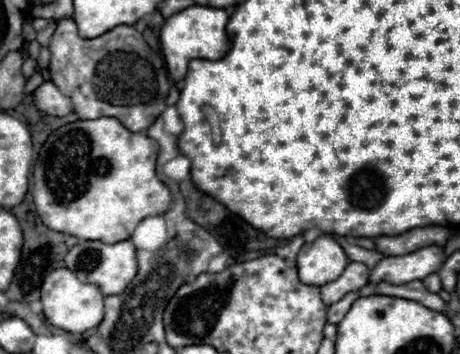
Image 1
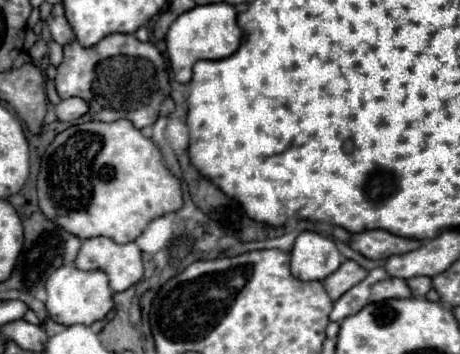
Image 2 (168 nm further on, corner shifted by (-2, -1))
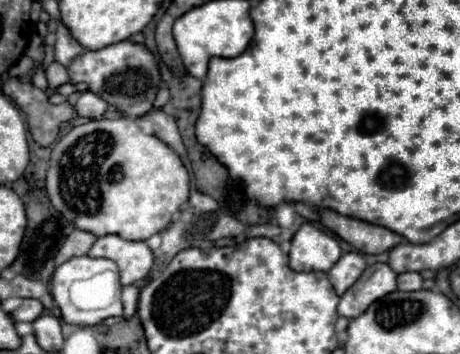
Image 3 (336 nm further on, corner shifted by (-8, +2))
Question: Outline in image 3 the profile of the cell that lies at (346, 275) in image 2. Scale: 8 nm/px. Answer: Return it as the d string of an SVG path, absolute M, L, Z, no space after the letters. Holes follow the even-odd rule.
M350 251L344 253L340 257L340 261L336 261L336 265L328 271L328 279L332 281L334 289L338 295L342 295L366 269L366 261L358 251Z

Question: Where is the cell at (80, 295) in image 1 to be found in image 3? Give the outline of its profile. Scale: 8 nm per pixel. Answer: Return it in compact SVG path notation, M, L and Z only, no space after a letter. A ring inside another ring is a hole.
M88 255L72 257L62 263L52 277L52 297L62 309L62 319L70 325L98 325L108 317L120 317L120 291L120 271L110 259L92 259Z

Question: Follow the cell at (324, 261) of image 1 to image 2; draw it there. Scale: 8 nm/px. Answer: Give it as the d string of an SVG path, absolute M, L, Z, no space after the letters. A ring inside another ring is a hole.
M302 232L292 248L292 274L298 280L324 280L334 274L342 264L342 254L338 252L332 238Z

